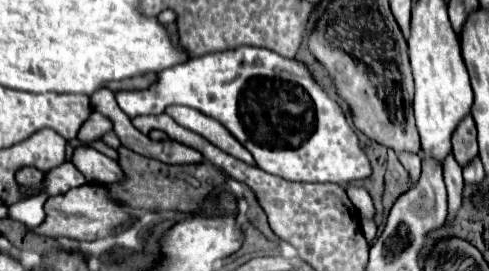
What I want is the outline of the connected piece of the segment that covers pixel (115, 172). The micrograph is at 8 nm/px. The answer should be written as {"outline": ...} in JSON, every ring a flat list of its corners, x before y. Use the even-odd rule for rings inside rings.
{"outline":[[75,148,71,162,87,178,89,184,117,184,125,180,121,166,95,148]]}

